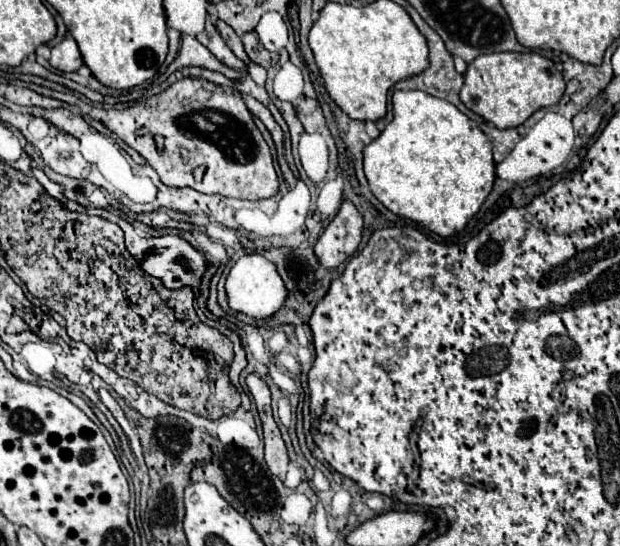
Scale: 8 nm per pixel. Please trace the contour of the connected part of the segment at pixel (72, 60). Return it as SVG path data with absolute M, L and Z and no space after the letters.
M65 36L57 46L51 48L49 64L61 72L77 72L83 66L77 42L71 36Z

